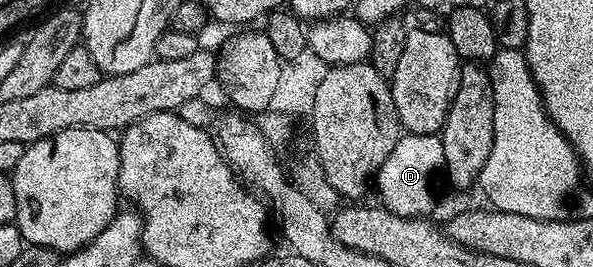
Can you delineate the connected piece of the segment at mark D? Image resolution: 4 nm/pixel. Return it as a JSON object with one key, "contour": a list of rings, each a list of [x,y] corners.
{"contour":[[[412,132],[400,135],[397,146],[393,146],[393,154],[385,158],[377,173],[377,188],[379,184],[382,207],[398,216],[430,217],[430,212],[435,208],[435,183],[441,180],[444,162],[442,135],[430,136]]]}

